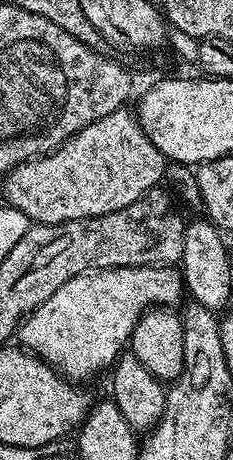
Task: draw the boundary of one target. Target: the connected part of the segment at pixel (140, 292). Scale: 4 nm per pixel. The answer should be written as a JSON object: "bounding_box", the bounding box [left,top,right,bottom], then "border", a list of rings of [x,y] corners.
{"bounding_box":[19,267,183,381],"border":[[[103,267],[99,271],[87,271],[71,277],[43,305],[25,316],[19,328],[19,343],[24,350],[42,359],[56,369],[59,375],[70,381],[85,381],[96,371],[112,368],[126,350],[131,333],[139,317],[150,307],[173,307],[182,302],[183,280],[180,270],[171,267]]]}

